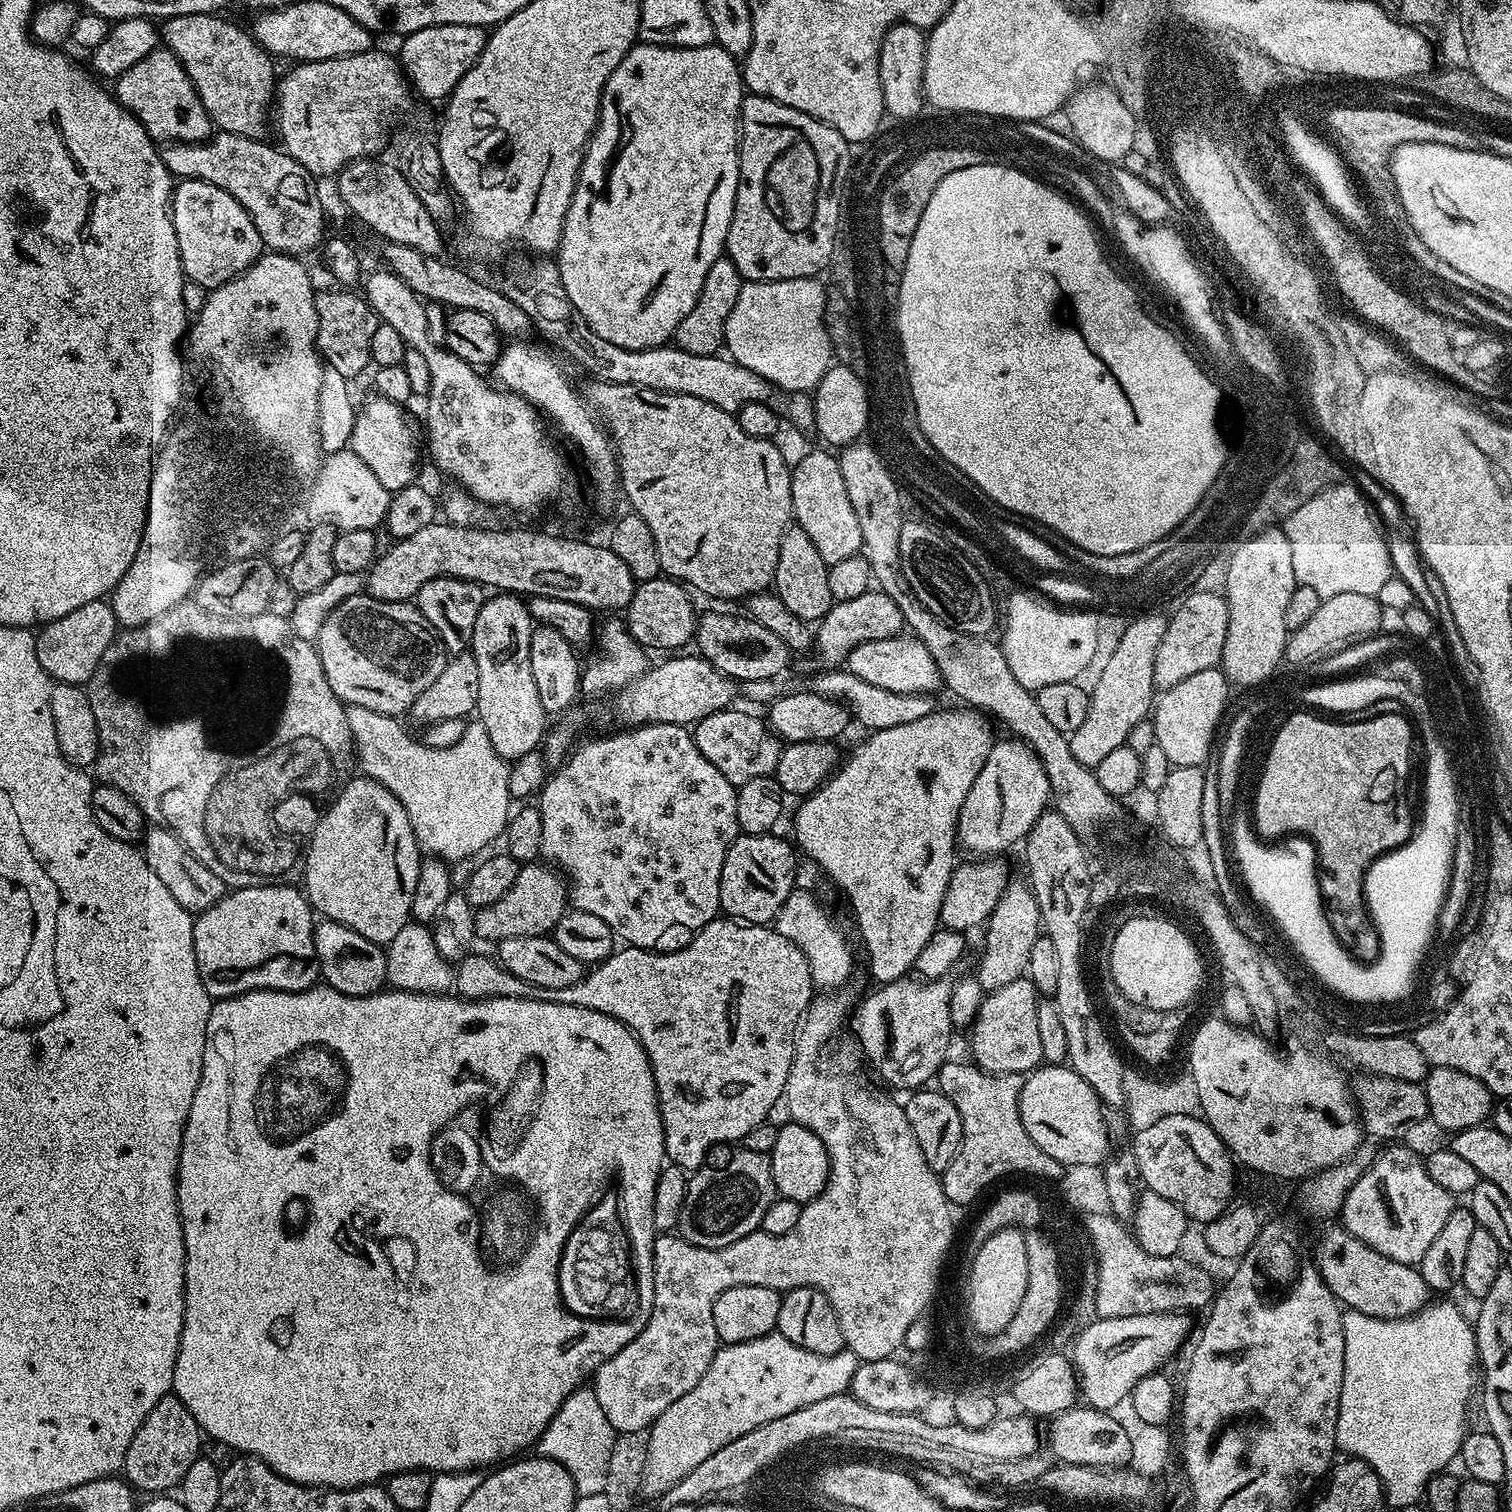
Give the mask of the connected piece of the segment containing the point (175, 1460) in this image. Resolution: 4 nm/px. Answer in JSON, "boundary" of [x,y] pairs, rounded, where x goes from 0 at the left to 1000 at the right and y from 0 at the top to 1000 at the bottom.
{"boundary":[[[112,922],[107,924],[104,930],[97,935],[94,943],[91,943],[83,959],[81,976],[88,985],[98,987],[95,988],[108,988],[118,983],[123,972],[133,963],[134,948],[128,935],[120,930],[116,922]]]}

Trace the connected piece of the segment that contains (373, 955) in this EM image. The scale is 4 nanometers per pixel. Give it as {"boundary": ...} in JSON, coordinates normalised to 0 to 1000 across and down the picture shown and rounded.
{"boundary":[[[212,608],[208,615],[208,628],[212,639],[212,646],[218,653],[232,659],[244,659],[252,655],[257,647],[257,633],[251,624],[239,620],[237,615],[226,612],[226,610]]]}

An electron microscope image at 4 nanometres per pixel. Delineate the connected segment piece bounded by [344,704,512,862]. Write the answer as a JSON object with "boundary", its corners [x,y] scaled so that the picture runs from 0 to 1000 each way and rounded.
{"boundary":[[[229,466],[228,469],[229,478],[231,478],[234,500],[239,507],[240,513],[249,516],[269,536],[271,541],[271,546],[275,552],[275,557],[278,564],[284,567],[290,567],[294,570],[307,569],[309,566],[317,567],[322,558],[331,555],[336,546],[337,539],[337,515],[336,514],[337,503],[328,498],[327,491],[324,491],[324,485],[321,485],[321,480],[319,480],[317,475],[313,476],[308,480],[308,485],[300,493],[295,493],[295,496],[282,495],[277,489],[267,485],[265,478],[261,474],[250,472],[247,470],[242,470],[242,467]]]}

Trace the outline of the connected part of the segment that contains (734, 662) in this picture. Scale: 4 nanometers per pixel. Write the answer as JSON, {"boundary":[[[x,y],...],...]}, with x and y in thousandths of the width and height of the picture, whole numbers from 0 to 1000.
{"boundary":[[[468,405],[460,411],[459,426],[461,426],[462,433],[470,438],[479,447],[490,451],[496,449],[514,449],[521,442],[525,436],[525,432],[521,429],[512,417],[507,417],[501,410],[494,407],[486,407],[484,405]]]}

